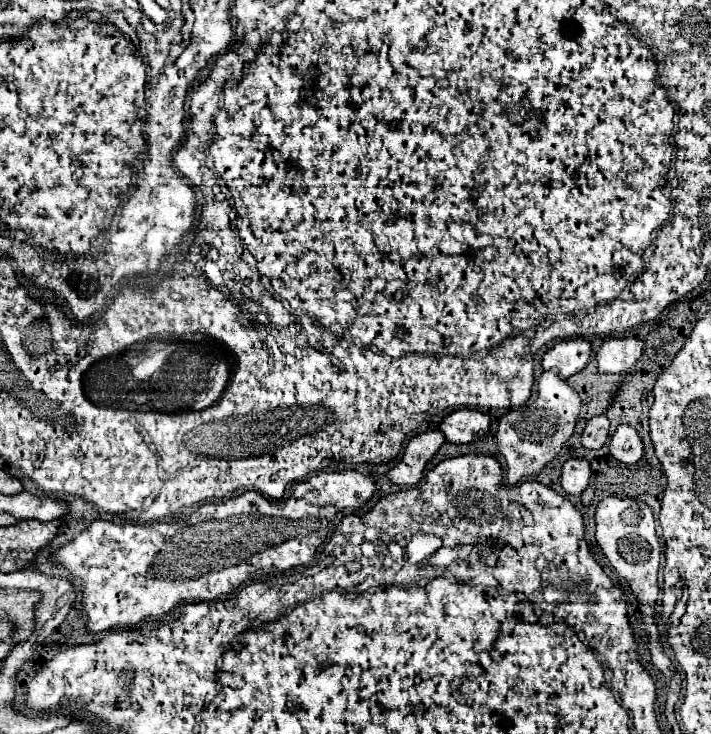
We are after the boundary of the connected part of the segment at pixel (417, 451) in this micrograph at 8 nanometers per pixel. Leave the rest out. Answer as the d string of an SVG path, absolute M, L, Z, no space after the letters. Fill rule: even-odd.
M427 430L423 434L413 436L407 442L403 460L399 460L399 464L387 472L387 478L399 486L415 486L423 476L425 464L433 458L433 454L443 442L445 436L439 430Z

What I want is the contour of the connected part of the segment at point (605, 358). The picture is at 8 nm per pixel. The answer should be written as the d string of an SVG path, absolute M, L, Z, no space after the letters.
M635 336L631 338L611 338L603 342L597 352L597 368L603 374L617 374L629 370L643 352L643 342Z

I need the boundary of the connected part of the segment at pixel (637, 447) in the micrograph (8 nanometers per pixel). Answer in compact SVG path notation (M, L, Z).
M621 424L609 438L609 452L623 464L639 462L639 458L643 456L643 444L635 428L631 428L629 424Z

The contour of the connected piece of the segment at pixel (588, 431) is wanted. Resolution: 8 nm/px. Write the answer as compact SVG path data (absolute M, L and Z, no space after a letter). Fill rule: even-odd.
M601 414L587 422L587 426L581 432L581 444L583 444L583 448L595 450L605 444L607 436L609 436L609 420L605 414Z

